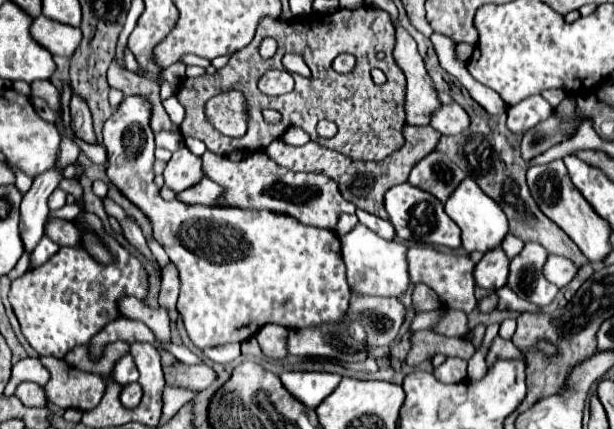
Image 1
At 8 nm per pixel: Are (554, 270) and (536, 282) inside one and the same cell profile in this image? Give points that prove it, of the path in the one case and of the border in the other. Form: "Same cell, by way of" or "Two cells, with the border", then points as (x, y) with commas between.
Two cells, with the border (549, 254), (543, 268), (543, 274), (550, 283), (559, 287), (559, 289)

